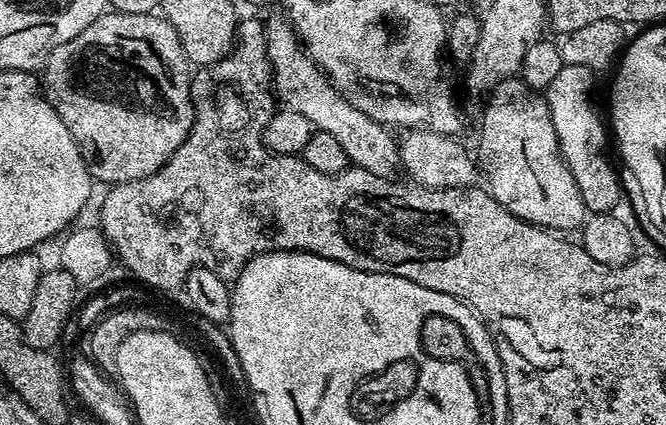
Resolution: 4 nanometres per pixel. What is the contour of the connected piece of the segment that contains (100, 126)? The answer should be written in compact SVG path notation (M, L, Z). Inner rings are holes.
M111 10L105 11L103 16L98 17L78 38L70 38L58 50L54 50L48 56L47 62L42 69L42 87L52 104L52 108L62 118L66 130L74 138L74 142L80 148L80 153L84 159L84 165L88 167L88 175L93 181L104 183L104 186L113 184L124 184L128 180L136 180L139 176L145 176L148 172L153 172L160 165L174 154L176 149L174 142L170 142L170 134L174 138L187 136L190 125L186 122L182 124L168 124L162 126L160 120L148 118L142 114L128 114L116 106L86 98L78 94L70 84L68 76L72 76L72 66L78 50L90 42L94 44L112 44L122 48L126 54L152 54L158 52L166 56L168 62L182 62L184 47L180 44L178 34L169 20L163 15L147 12L146 14L122 14Z

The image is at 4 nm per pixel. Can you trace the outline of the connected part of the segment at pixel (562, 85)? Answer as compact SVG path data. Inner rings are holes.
M565 64L562 70L558 70L554 82L550 82L546 99L554 134L560 143L560 153L570 174L574 174L574 182L585 209L592 214L608 214L620 200L620 180L604 153L604 147L610 144L610 132L592 105L592 87L596 84L592 76L595 76L593 69Z

